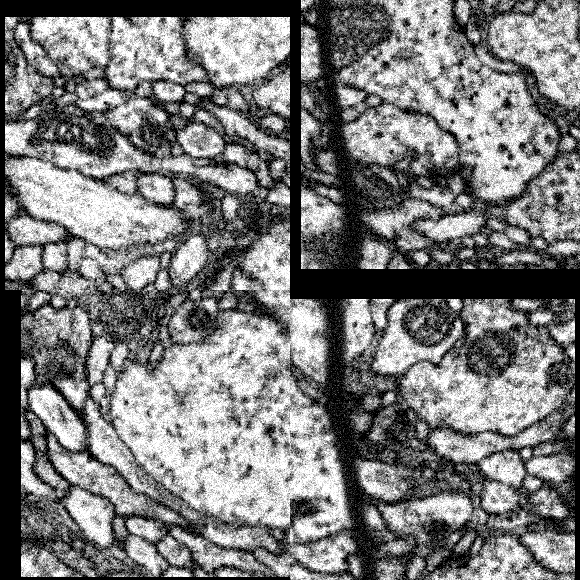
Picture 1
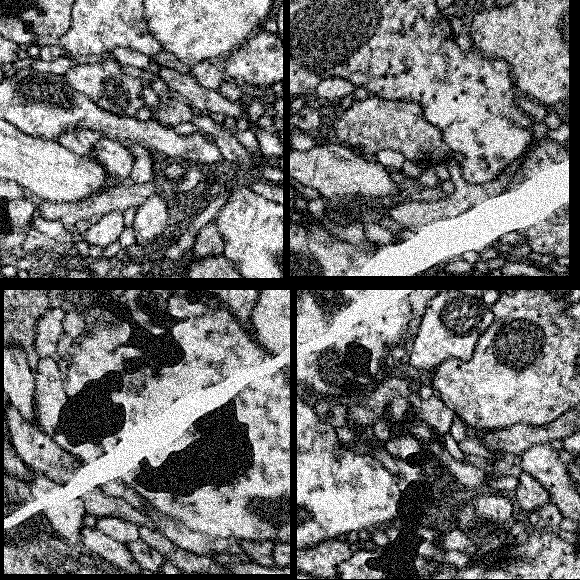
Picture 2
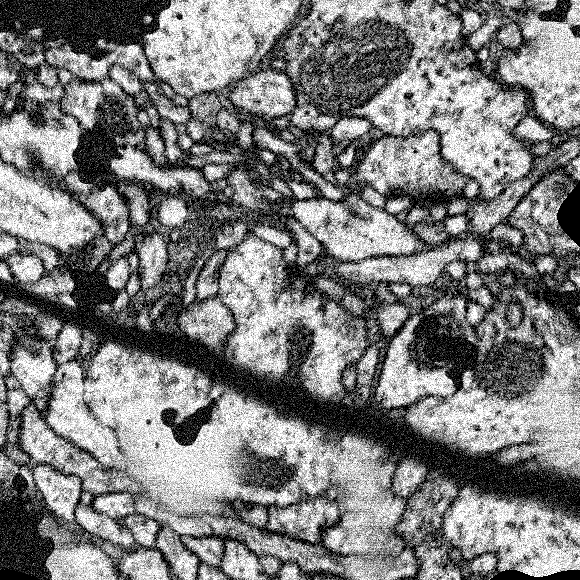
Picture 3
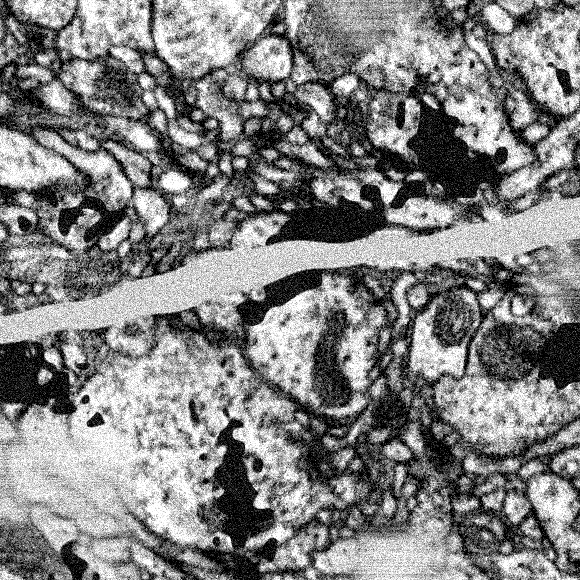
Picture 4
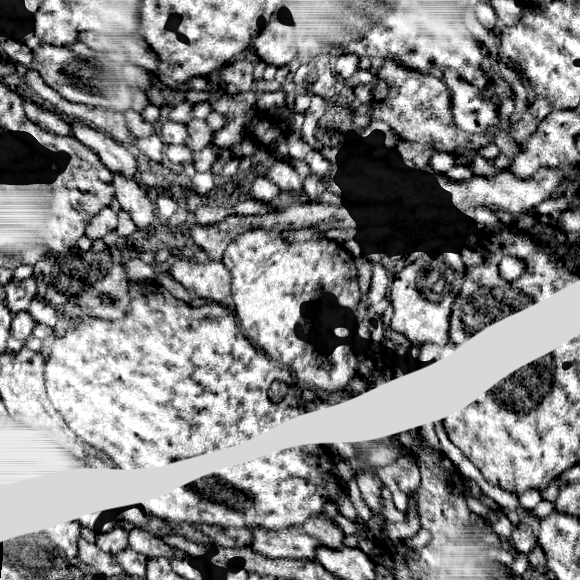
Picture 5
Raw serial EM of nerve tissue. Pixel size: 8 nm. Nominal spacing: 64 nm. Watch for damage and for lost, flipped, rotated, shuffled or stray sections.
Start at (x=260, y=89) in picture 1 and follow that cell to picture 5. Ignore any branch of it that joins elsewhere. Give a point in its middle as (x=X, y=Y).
(x=277, y=42)

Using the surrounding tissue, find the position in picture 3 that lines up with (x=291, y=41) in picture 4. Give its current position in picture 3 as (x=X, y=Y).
(x=292, y=78)

